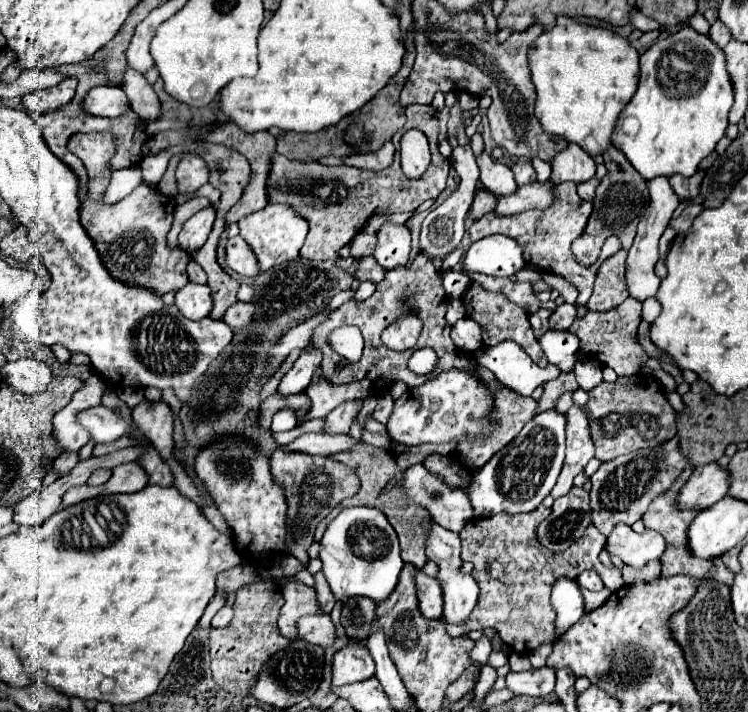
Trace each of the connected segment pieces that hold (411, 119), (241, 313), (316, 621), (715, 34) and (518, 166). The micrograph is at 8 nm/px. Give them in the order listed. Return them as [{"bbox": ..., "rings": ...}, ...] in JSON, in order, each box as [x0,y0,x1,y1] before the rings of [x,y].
[{"bbox":[268,105,450,259],"rings":[[[410,105],[406,107],[408,121],[406,125],[392,137],[392,143],[396,145],[396,151],[400,147],[400,137],[408,129],[420,129],[426,133],[432,149],[432,163],[428,171],[418,179],[408,179],[400,169],[398,153],[388,169],[382,171],[366,171],[356,167],[342,167],[342,171],[334,171],[334,167],[326,167],[318,161],[306,163],[306,161],[292,161],[284,155],[272,157],[272,171],[268,179],[268,195],[272,203],[288,203],[292,205],[304,219],[310,223],[310,233],[306,237],[306,243],[300,251],[306,259],[340,259],[338,251],[346,247],[358,231],[368,223],[368,219],[376,213],[408,213],[414,211],[420,203],[426,199],[436,199],[448,179],[450,161],[440,155],[438,151],[438,135],[440,135],[440,121],[434,113],[432,105]]]},{"bbox":[224,301,254,329],"rings":[[[238,301],[236,305],[230,305],[228,311],[224,313],[224,321],[232,327],[232,329],[242,329],[248,327],[252,321],[252,313],[254,313],[254,305],[252,303],[242,303]]]},{"bbox":[298,615,336,647],"rings":[[[330,615],[302,617],[298,621],[298,633],[304,641],[320,645],[320,647],[330,647],[334,645],[334,639],[336,639],[336,627]]]},{"bbox":[708,21,732,47],"rings":[[[720,21],[712,23],[712,27],[710,27],[708,35],[710,35],[710,37],[712,37],[720,47],[724,47],[724,45],[732,39],[732,35],[728,33],[728,27],[726,27],[726,25],[720,25]]]},{"bbox":[510,161,536,185],"rings":[[[516,161],[516,163],[510,163],[510,167],[514,171],[518,185],[528,185],[528,183],[536,181],[536,171],[532,169],[530,161]]]}]

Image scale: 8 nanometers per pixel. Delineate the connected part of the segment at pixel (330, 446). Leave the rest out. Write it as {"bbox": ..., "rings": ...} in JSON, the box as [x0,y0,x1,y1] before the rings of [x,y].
{"bbox":[286,433,362,455],"rings":[[[304,433],[298,439],[294,439],[292,443],[286,445],[288,451],[302,451],[302,453],[310,453],[310,455],[336,455],[336,453],[344,453],[354,449],[356,445],[360,445],[362,441],[356,441],[350,435],[330,435],[330,433]]]}

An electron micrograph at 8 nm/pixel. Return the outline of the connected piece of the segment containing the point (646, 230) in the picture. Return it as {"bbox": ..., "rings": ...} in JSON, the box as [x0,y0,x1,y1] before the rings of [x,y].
{"bbox":[628,177,680,301],"rings":[[[654,177],[652,181],[648,181],[648,189],[650,189],[650,207],[640,219],[636,239],[628,251],[628,291],[630,291],[630,297],[636,297],[640,301],[654,297],[658,291],[660,279],[654,275],[654,265],[658,261],[658,239],[662,231],[666,229],[668,221],[672,219],[672,213],[680,205],[680,199],[676,197],[676,193],[672,193],[672,185],[668,177]]]}

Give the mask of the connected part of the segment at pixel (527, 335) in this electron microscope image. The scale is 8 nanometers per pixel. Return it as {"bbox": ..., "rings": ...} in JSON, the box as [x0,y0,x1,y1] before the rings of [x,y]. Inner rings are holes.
{"bbox":[464,283,548,367],"rings":[[[472,283],[472,287],[468,289],[464,301],[466,301],[468,307],[470,307],[468,315],[470,315],[470,317],[480,325],[480,329],[482,329],[482,341],[484,341],[486,347],[494,347],[494,345],[498,345],[498,343],[504,341],[504,339],[514,339],[518,345],[522,345],[522,349],[524,349],[540,367],[546,367],[546,365],[548,365],[548,359],[544,357],[544,353],[540,353],[540,345],[538,345],[538,341],[536,341],[536,337],[534,337],[534,331],[532,331],[532,327],[530,327],[530,321],[528,321],[528,313],[526,313],[520,305],[512,303],[504,293],[486,291],[486,289],[484,289],[482,285],[478,285],[478,283]]]}

